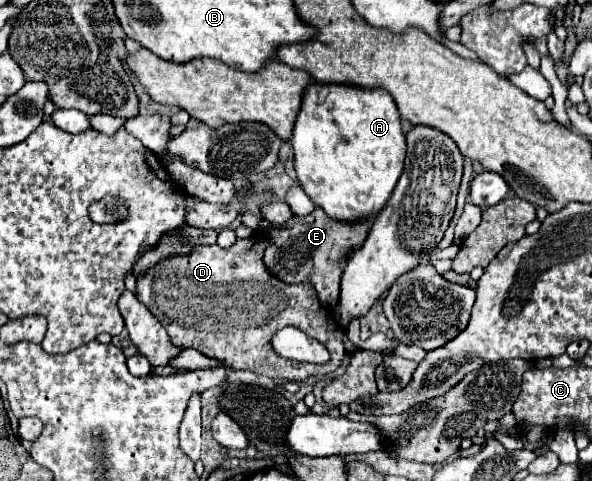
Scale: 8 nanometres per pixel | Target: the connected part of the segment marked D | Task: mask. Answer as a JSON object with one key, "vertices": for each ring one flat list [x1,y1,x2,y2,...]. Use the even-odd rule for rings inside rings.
{"vertices":[[254,234,248,240,234,242,230,248,220,248,218,244,194,246,194,250,190,254,162,258,156,266,148,268,136,280,136,296,162,322,162,326,166,328,170,342,174,346,196,348,206,356,224,360,232,368,254,370,258,374,270,376,274,380,292,380,292,382,304,382,310,376,328,374,328,372,336,370,346,354,344,342,342,342,344,328,338,326,338,322,334,320,330,310,322,308,322,304,316,296,316,290,308,282,288,286,288,284,280,282,278,278,274,278,262,262,264,248,266,248,266,238,262,234],[288,324,294,324,300,330,304,330,308,336,312,336,320,342,326,342,326,348,332,356,330,362,302,364,302,362,294,362,294,360,286,360,286,358,278,356,270,346,270,338,276,330,280,330]]}

